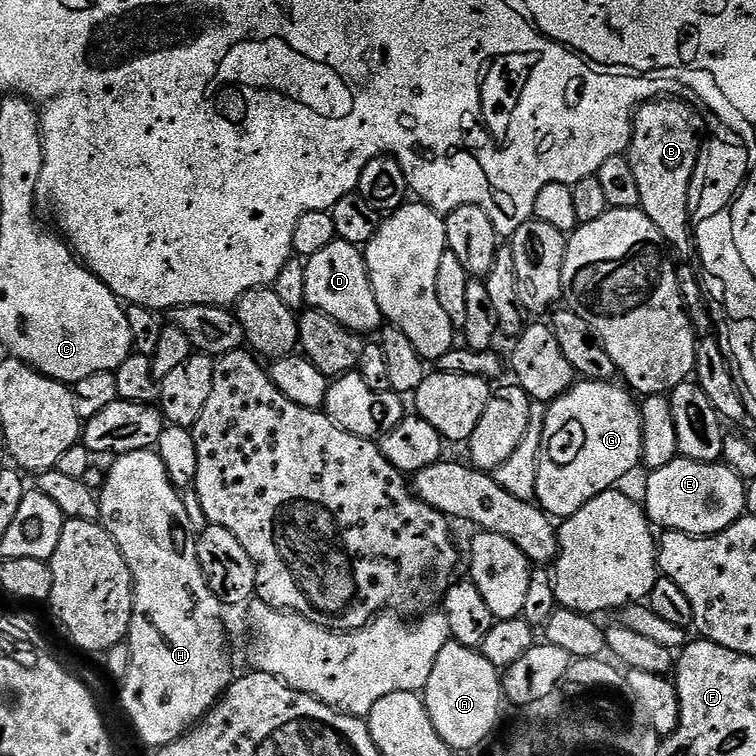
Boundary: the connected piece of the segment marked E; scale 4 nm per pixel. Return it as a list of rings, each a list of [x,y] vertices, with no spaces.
[[[678,458],[670,462],[670,466],[649,471],[647,475],[642,505],[657,529],[685,532],[691,536],[713,536],[745,515],[746,482],[723,462],[707,464]]]

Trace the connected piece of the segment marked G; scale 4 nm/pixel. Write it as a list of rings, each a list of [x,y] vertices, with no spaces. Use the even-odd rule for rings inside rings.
[[[580,378],[571,390],[547,405],[535,503],[553,518],[572,517],[591,499],[615,489],[619,480],[641,467],[640,406],[627,387],[617,384]]]

